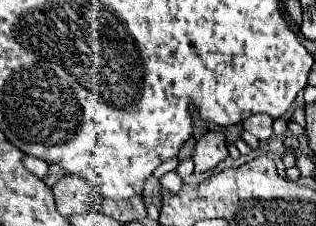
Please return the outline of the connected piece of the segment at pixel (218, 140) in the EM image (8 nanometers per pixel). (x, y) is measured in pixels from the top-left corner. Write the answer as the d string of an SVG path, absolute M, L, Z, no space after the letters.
M207 132L197 144L193 152L193 162L195 162L195 174L207 174L213 170L217 164L221 164L229 156L227 146L225 146L225 136L219 132Z

